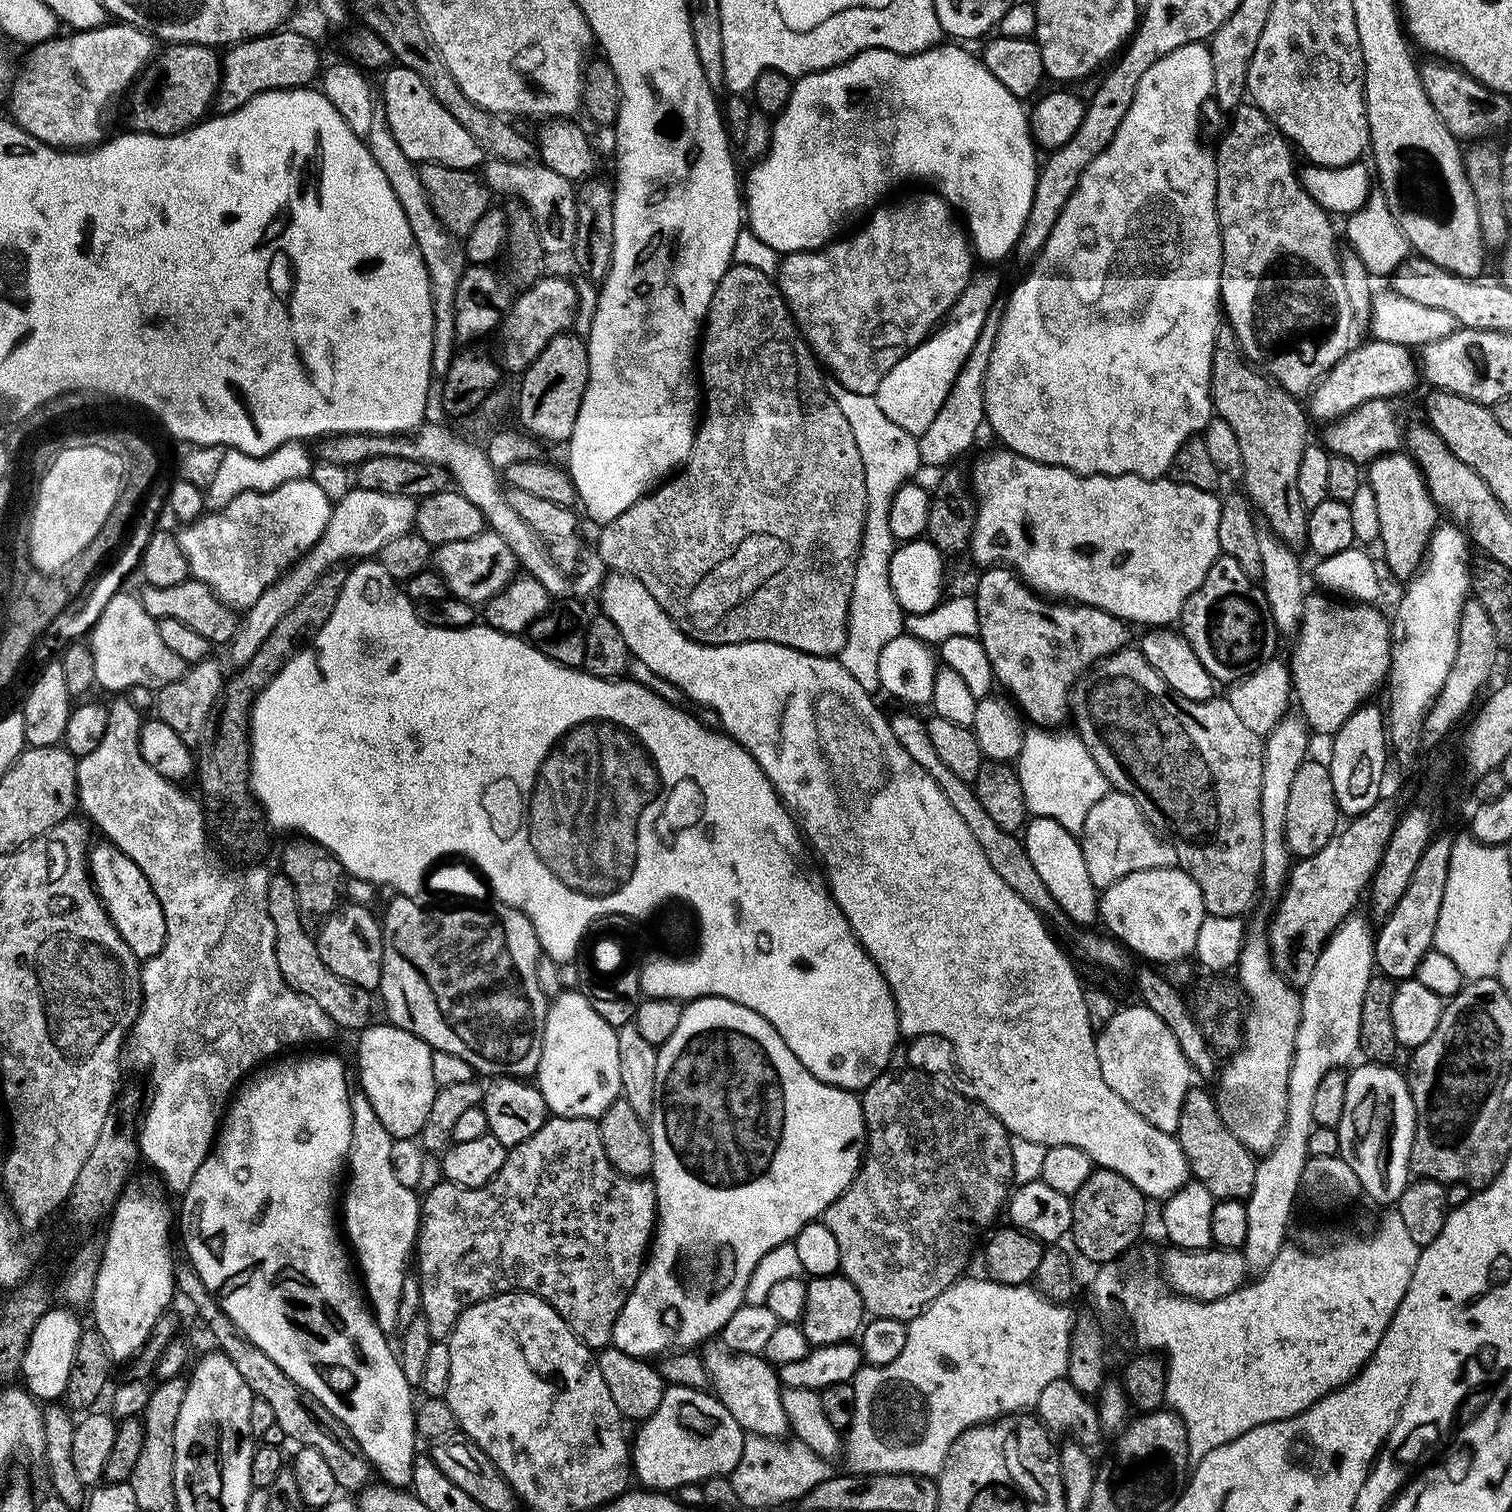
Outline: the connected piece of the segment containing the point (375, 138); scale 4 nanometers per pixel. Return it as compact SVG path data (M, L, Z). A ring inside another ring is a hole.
M383 103L374 106L374 122L370 122L370 134L366 143L374 162L378 162L378 170L386 174L386 182L390 182L390 190L394 190L394 198L398 198L398 206L402 206L402 214L406 214L406 222L410 222L410 234L414 234L414 242L422 254L422 262L428 271L430 294L432 295L432 378L442 382L450 370L450 362L458 348L456 327L454 326L454 294L458 294L458 282L464 277L466 257L464 245L455 236L451 236L442 226L442 222L434 214L428 201L426 190L422 186L420 169L406 154L402 154L402 146L394 138L388 125Z

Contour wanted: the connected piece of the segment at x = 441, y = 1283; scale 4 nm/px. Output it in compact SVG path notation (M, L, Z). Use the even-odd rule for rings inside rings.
M552 1116L543 1126L542 1130L537 1130L536 1133L530 1134L530 1138L526 1138L526 1142L518 1142L518 1146L508 1149L508 1157L502 1166L502 1170L498 1170L498 1174L494 1174L494 1178L486 1186L481 1188L463 1188L457 1184L447 1182L437 1182L427 1189L428 1192L422 1196L422 1211L420 1214L420 1230L416 1237L414 1245L414 1264L416 1260L415 1275L420 1278L420 1311L426 1318L426 1326L430 1326L430 1334L433 1341L447 1341L448 1336L454 1330L454 1326L458 1322L458 1318L462 1314L462 1310L466 1310L471 1304L477 1304L479 1300L488 1300L490 1297L501 1292L529 1292L535 1296L541 1296L551 1308L556 1311L559 1316L564 1319L566 1326L570 1326L570 1330L578 1337L583 1344L587 1344L593 1350L609 1347L612 1344L612 1335L614 1334L614 1322L618 1322L618 1314L622 1310L622 1306L626 1302L626 1298L632 1292L632 1288L638 1282L640 1277L640 1269L646 1263L646 1257L650 1251L650 1245L654 1239L654 1229L656 1226L656 1185L648 1178L637 1178L634 1176L624 1176L610 1162L610 1158L606 1158L606 1150L602 1146L602 1134L600 1126L596 1120L587 1120L581 1116Z

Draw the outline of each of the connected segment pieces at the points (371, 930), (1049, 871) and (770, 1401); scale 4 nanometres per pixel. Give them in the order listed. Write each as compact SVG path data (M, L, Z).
M341 903L329 916L323 917L320 933L315 933L316 949L326 966L346 983L369 990L379 989L382 978L384 933L381 921L360 904Z
M1037 816L1027 821L1022 832L1024 849L1034 862L1034 870L1038 870L1038 878L1046 882L1050 894L1058 902L1069 921L1080 924L1076 926L1092 926L1098 920L1098 890L1094 882L1090 882L1090 874L1086 870L1084 855L1080 849L1080 840L1073 833L1067 832L1058 822L1045 816Z
M708 1342L703 1345L702 1357L704 1359L705 1369L711 1380L711 1391L716 1399L734 1414L734 1418L739 1422L740 1427L745 1433L754 1436L771 1436L773 1438L783 1437L789 1431L788 1418L786 1410L782 1410L782 1398L780 1397L782 1385L777 1369L769 1364L760 1354L745 1354L743 1352L731 1352L720 1342Z

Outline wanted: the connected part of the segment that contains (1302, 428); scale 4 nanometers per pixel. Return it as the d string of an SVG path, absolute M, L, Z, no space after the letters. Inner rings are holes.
M1221 326L1216 330L1214 338L1214 354L1212 355L1212 373L1210 374L1210 394L1212 395L1212 411L1220 416L1234 430L1238 437L1238 447L1242 450L1242 466L1244 474L1243 491L1254 505L1255 511L1264 515L1269 524L1271 535L1277 536L1282 543L1293 550L1303 549L1308 543L1309 508L1298 495L1298 466L1302 462L1302 450L1310 443L1308 436L1309 417L1305 409L1300 409L1301 401L1291 396L1285 388L1268 379L1259 368L1253 366L1240 349L1234 330Z

